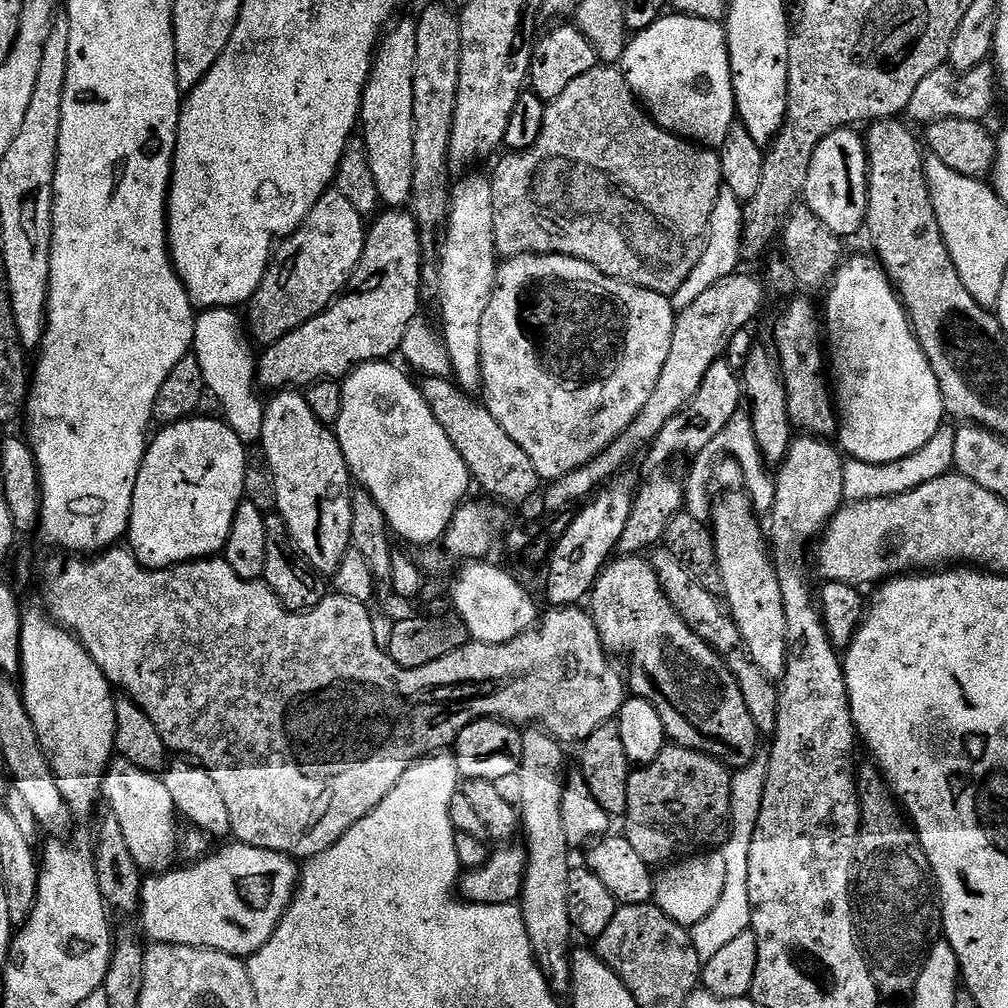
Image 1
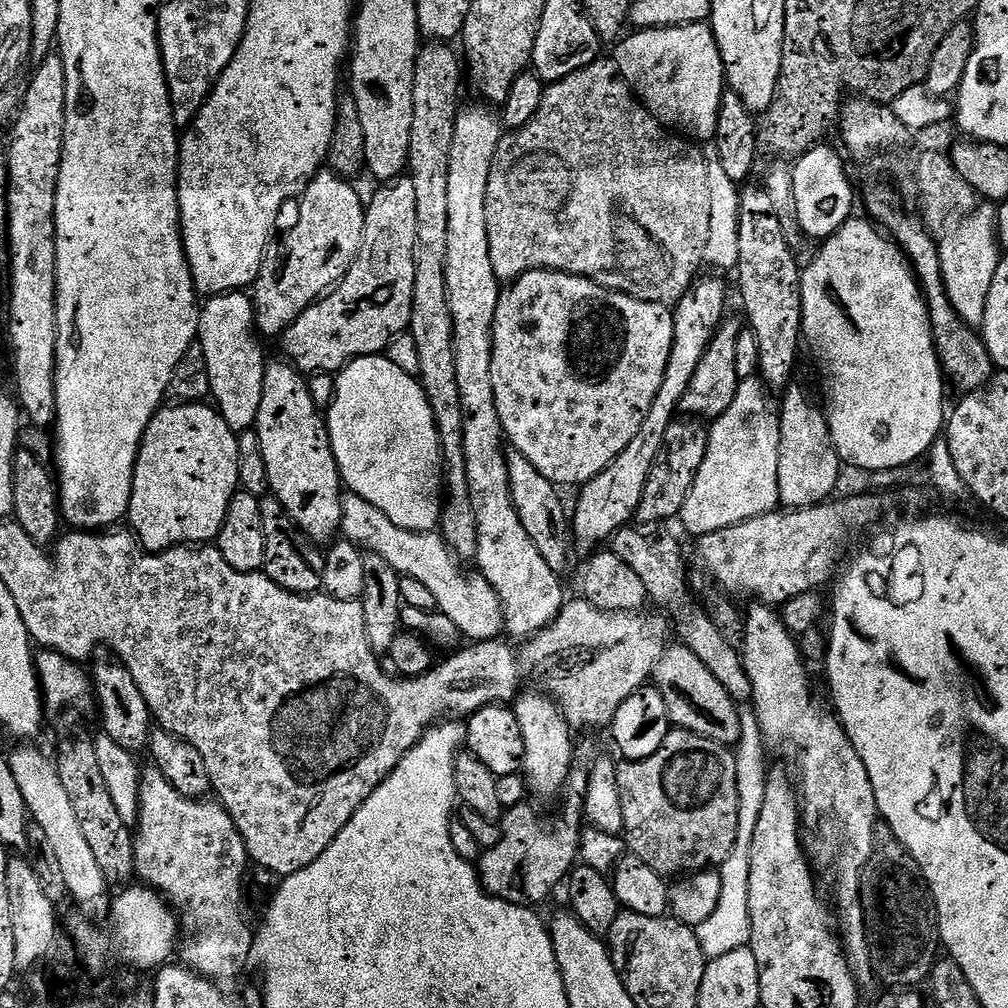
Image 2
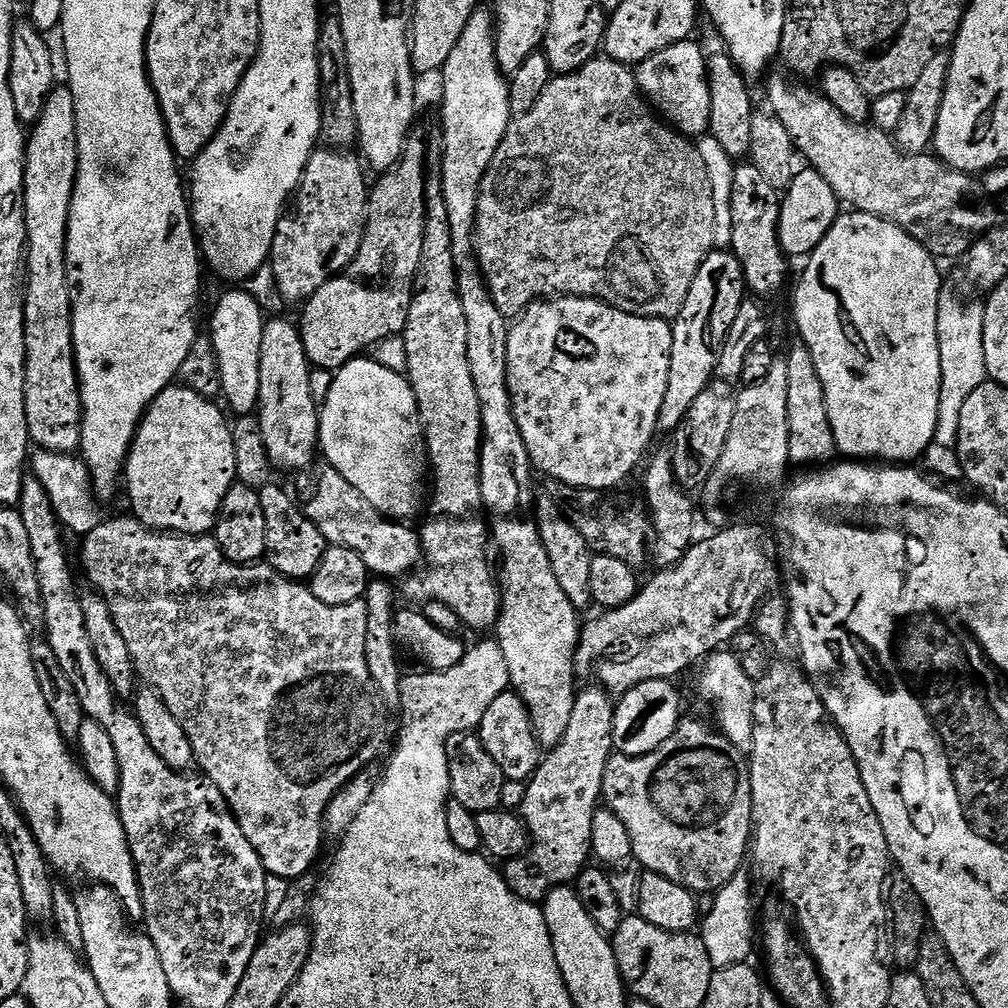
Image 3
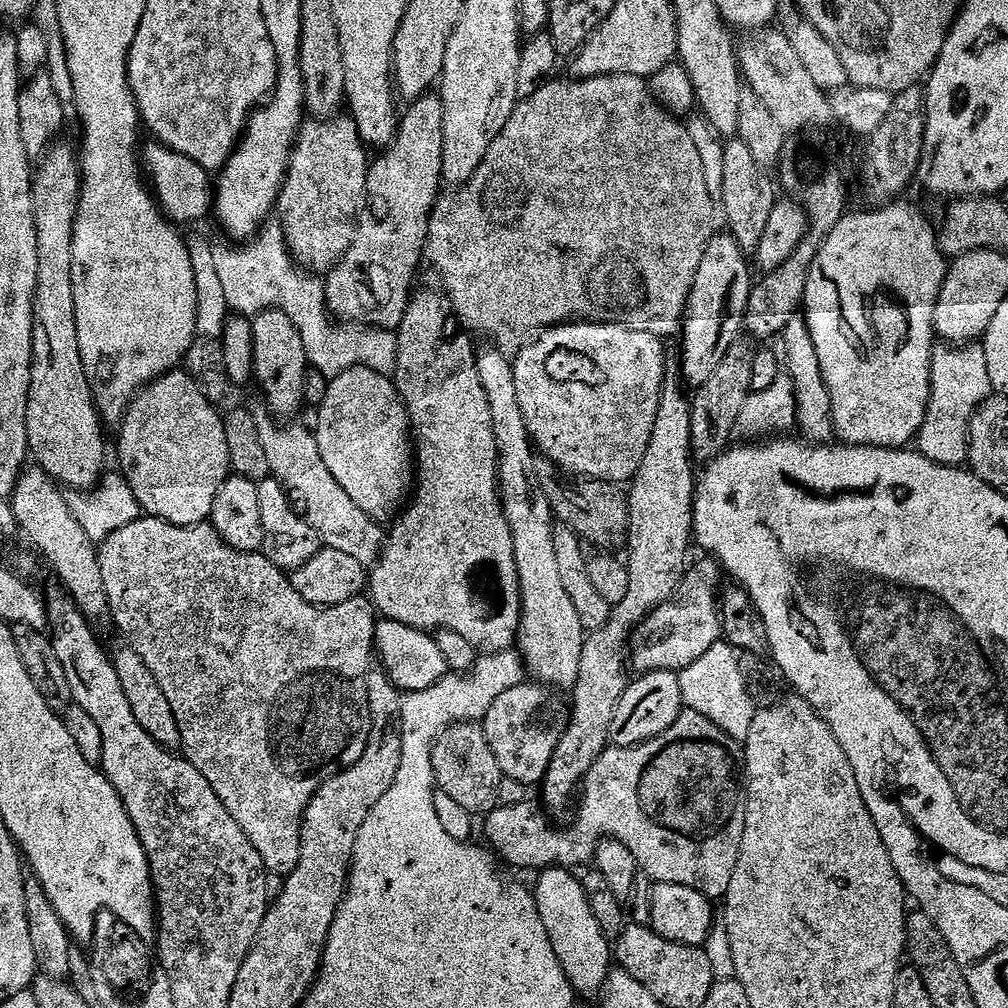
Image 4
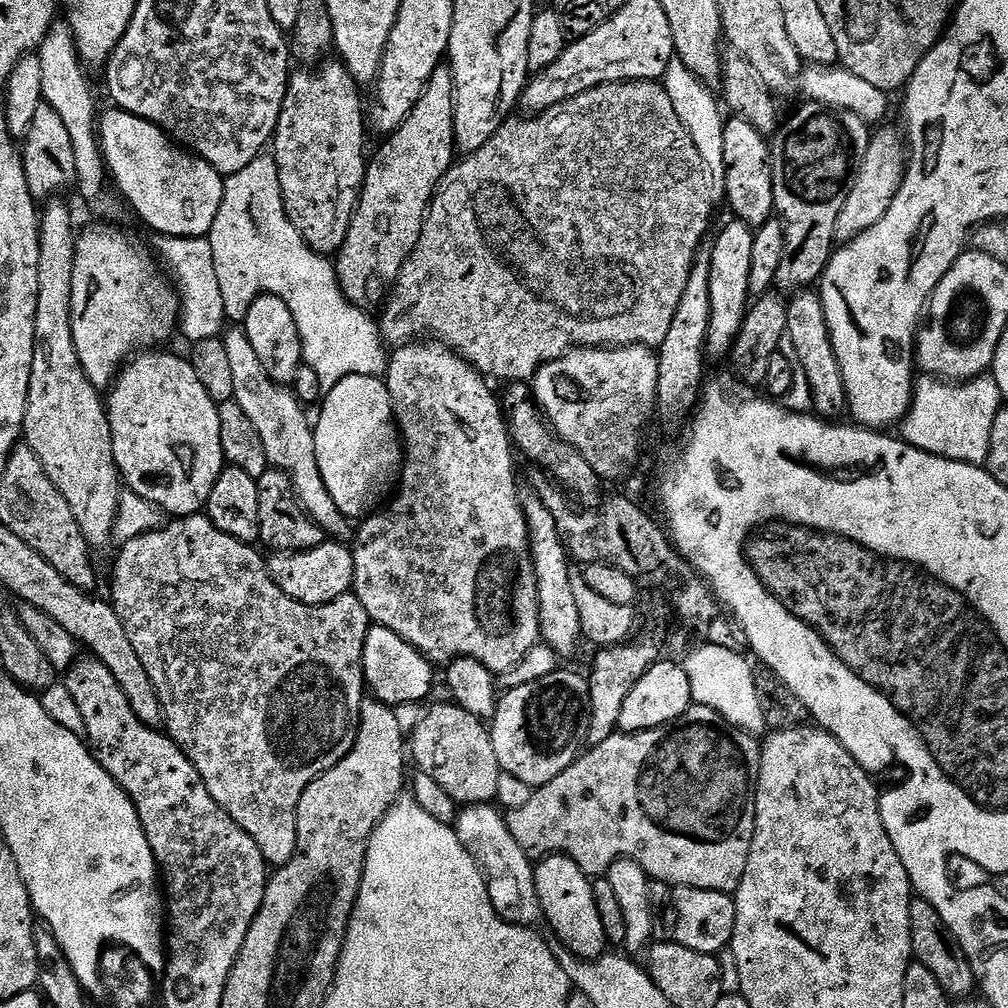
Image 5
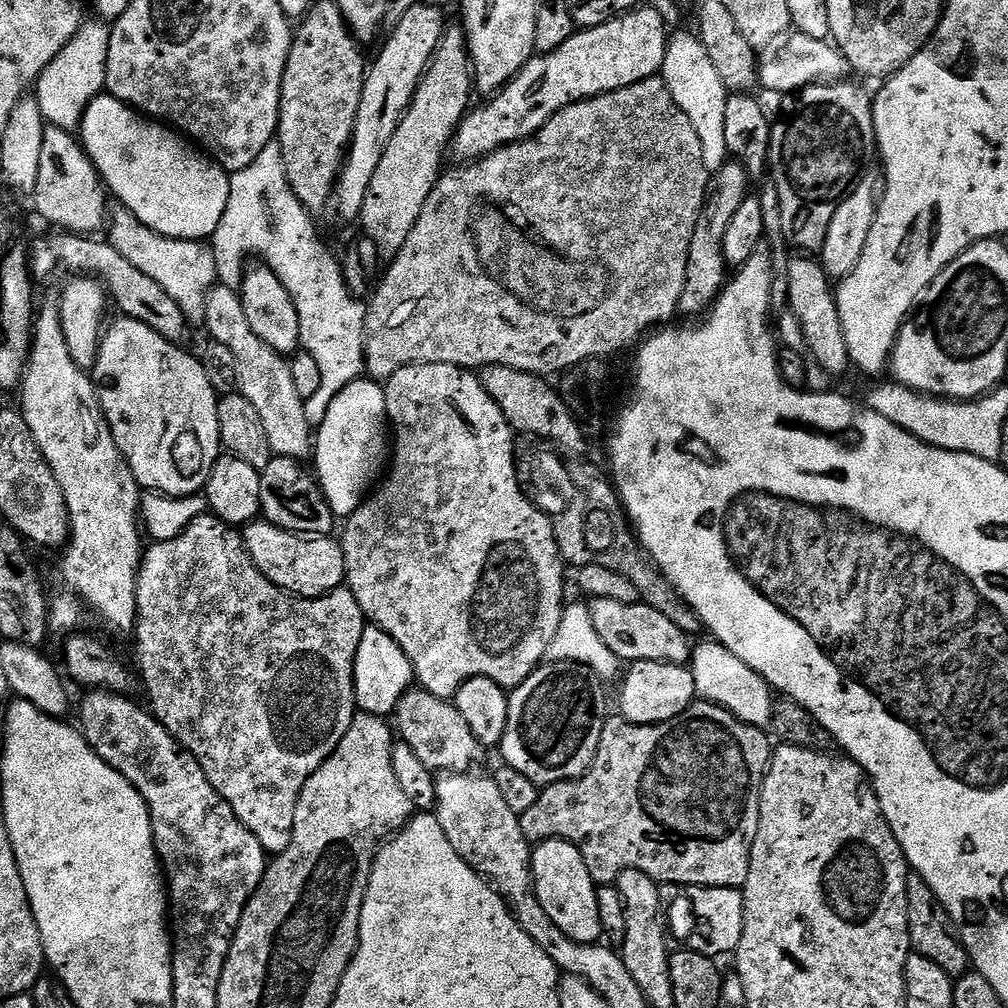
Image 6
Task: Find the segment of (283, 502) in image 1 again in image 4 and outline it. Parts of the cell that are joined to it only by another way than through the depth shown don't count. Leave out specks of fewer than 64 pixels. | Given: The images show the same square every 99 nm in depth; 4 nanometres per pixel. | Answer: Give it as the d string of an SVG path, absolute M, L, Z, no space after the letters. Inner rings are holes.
M278 310L260 312L251 323L255 383L260 383L260 388L268 399L267 407L277 417L295 417L292 415L304 404L304 379L310 367L306 346L302 346L302 334L298 334L298 326Z

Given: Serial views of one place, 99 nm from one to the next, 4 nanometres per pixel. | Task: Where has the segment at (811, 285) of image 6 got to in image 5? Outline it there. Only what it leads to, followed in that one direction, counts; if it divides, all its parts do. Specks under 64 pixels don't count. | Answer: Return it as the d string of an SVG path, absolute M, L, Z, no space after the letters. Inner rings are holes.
M805 286L791 293L788 300L788 331L787 339L792 340L791 351L794 353L795 359L798 361L798 368L806 372L812 387L812 403L815 411L824 418L836 418L840 411L845 411L848 403L848 396L844 392L844 379L842 378L842 370L838 364L838 358L834 352L830 326L826 320L826 310L822 304L822 298L819 291L813 290L811 287Z

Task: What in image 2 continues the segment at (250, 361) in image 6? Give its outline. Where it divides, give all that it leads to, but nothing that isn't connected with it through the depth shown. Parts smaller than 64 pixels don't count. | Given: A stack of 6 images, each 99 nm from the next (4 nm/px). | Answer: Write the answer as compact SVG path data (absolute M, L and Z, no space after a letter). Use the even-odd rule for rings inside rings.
M345 495L342 499L342 522L340 532L343 539L355 544L364 552L373 552L386 558L390 566L400 576L409 576L427 586L430 594L434 594L437 609L458 626L461 637L469 641L497 639L505 631L504 607L500 605L494 586L486 577L464 572L459 559L454 555L448 543L439 531L411 532L402 530L402 526L394 526L378 506L370 506L360 496ZM460 563L460 564L459 564ZM501 632L501 633L500 633Z

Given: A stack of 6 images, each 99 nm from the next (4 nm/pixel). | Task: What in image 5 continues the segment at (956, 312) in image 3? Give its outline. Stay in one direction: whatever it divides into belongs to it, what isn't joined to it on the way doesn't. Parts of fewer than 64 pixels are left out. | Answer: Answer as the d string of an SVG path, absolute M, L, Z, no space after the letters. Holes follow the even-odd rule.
M985 374L975 378L965 379L963 382L949 382L944 378L924 378L915 385L912 406L908 415L902 421L903 439L935 456L945 456L948 460L960 460L964 464L983 465L988 459L990 450L990 434L994 426L994 418L1002 407L1002 397L996 381L991 375Z

